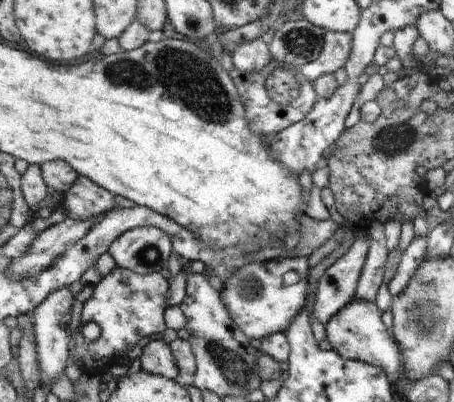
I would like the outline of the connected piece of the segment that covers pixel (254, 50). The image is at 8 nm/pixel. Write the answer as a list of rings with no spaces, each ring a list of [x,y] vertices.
[[[253,39],[247,43],[239,43],[230,53],[232,67],[239,73],[261,71],[269,63],[267,42],[264,39]]]

